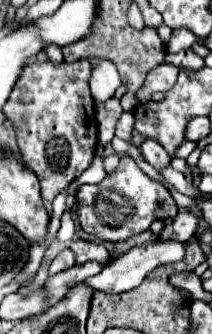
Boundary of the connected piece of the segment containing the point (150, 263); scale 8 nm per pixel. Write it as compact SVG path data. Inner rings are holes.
M157 240L155 244L145 244L145 246L139 246L139 248L131 248L129 252L117 256L109 266L103 268L101 274L97 276L91 276L87 278L87 286L95 292L105 292L105 294L121 294L121 292L129 292L133 288L137 288L145 276L155 270L157 266L161 264L171 264L171 262L177 262L183 258L183 252L185 252L185 244L179 244L179 242L163 242L163 240Z

